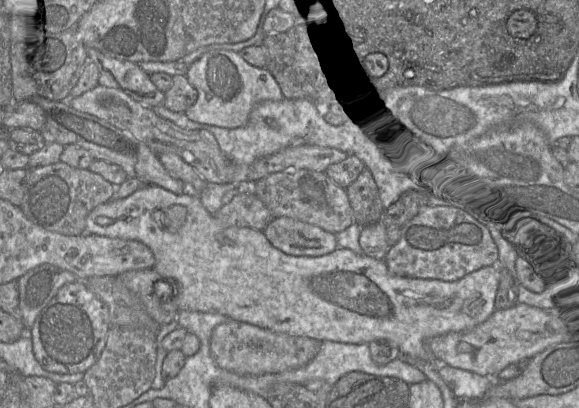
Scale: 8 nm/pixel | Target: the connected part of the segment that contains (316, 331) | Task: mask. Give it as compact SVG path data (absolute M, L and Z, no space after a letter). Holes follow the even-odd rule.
M145 185L126 198L110 200L97 206L89 213L86 218L85 234L113 239L138 241L146 245L155 257L155 264L152 269L166 278L175 280L178 284L179 311L218 313L226 316L227 318L248 323L263 329L268 329L273 332L288 334L291 336L304 336L320 342L333 341L349 344L368 344L374 340L386 339L398 346L401 351L401 355L429 362L437 362L428 347L428 343L431 339L450 332L464 332L471 330L486 321L496 310L495 299L500 282L500 267L498 265L483 267L477 271L467 274L457 281L447 282L437 279L399 277L389 272L384 260L374 259L367 255L358 255L345 248L338 247L332 253L319 257L291 256L275 248L267 239L264 231L248 227L223 226L205 209L201 203L199 194L194 193L189 189L182 194L174 194L156 185ZM173 205L180 205L186 208L186 219L179 230L176 232L169 232L165 230L162 221L159 220L159 215L156 216L155 221L153 213L156 210L167 209Z

